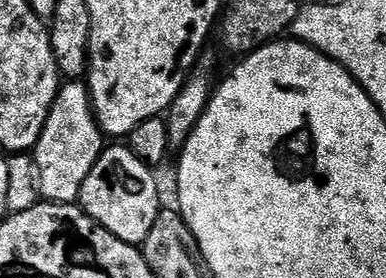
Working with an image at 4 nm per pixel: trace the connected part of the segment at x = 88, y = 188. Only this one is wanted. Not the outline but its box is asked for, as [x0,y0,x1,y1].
[79,145,162,244]

